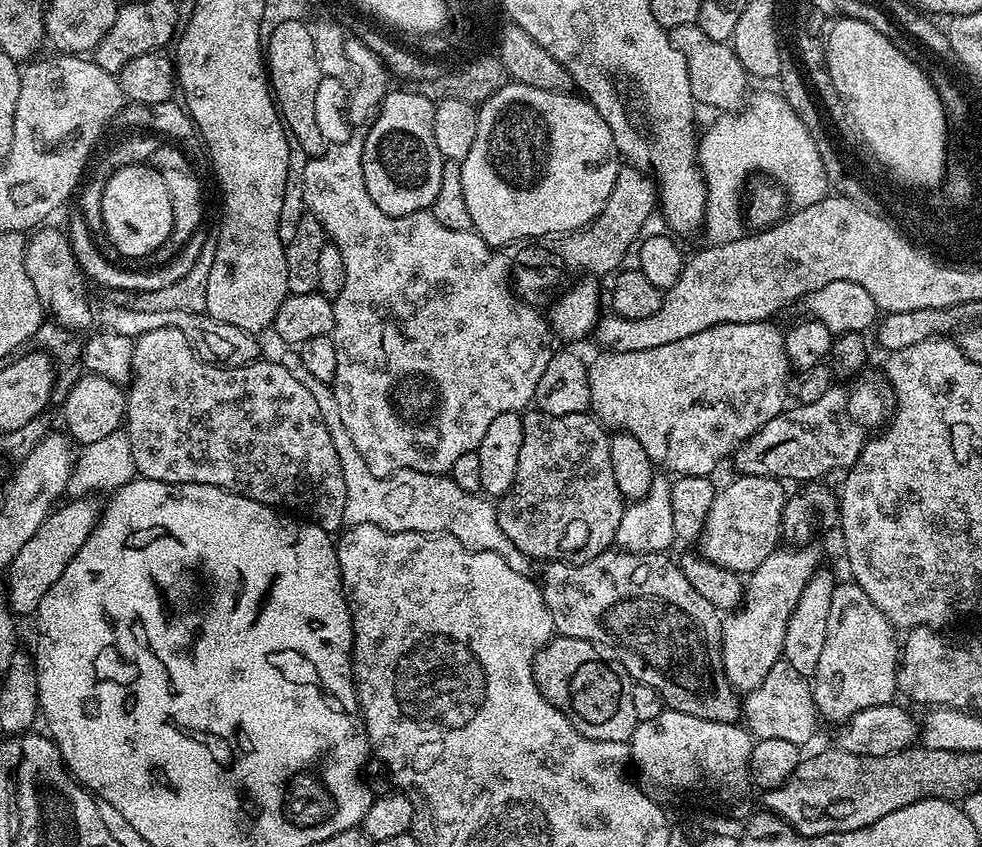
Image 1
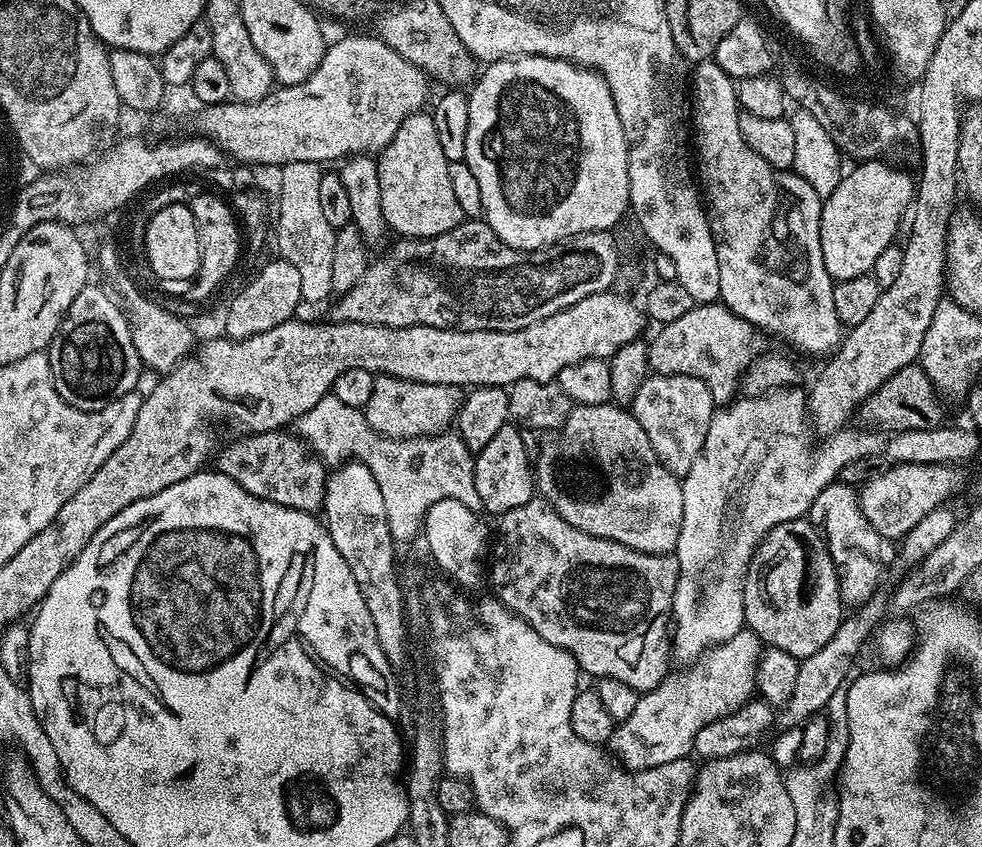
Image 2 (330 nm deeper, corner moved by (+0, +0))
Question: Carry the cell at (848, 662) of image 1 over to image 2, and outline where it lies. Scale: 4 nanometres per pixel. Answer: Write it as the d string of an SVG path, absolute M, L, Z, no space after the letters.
M833 482L814 498L811 519L818 522L824 541L836 563L836 572L840 575L840 596L845 605L859 606L867 602L873 592L881 587L880 575L884 572L885 537L878 534L874 526L862 514L857 489L847 482Z

